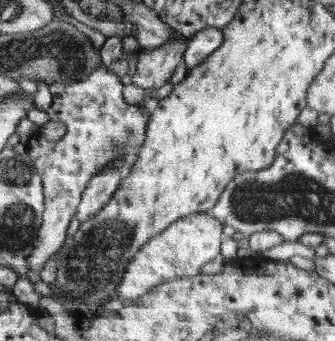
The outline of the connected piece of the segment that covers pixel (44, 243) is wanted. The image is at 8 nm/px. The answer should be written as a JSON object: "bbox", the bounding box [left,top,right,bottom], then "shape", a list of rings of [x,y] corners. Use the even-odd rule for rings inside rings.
{"bbox":[26,65,151,271],"shape":[[[101,65],[94,73],[89,75],[85,81],[79,81],[72,85],[52,84],[49,90],[53,96],[53,101],[48,113],[49,120],[67,124],[67,136],[57,143],[48,141],[43,133],[35,133],[29,140],[26,149],[30,153],[32,161],[39,174],[43,178],[44,193],[46,194],[46,211],[42,228],[38,231],[38,240],[31,256],[27,258],[29,270],[43,271],[45,263],[49,261],[66,244],[69,225],[73,221],[73,215],[78,213],[78,207],[81,204],[84,189],[89,186],[91,178],[101,172],[103,168],[111,166],[113,160],[121,158],[125,160],[123,165],[123,180],[129,176],[131,168],[137,162],[141,147],[146,141],[146,131],[149,128],[149,119],[151,117],[149,107],[141,107],[141,103],[129,104],[123,99],[123,83],[121,79],[111,73],[107,67]]]}

